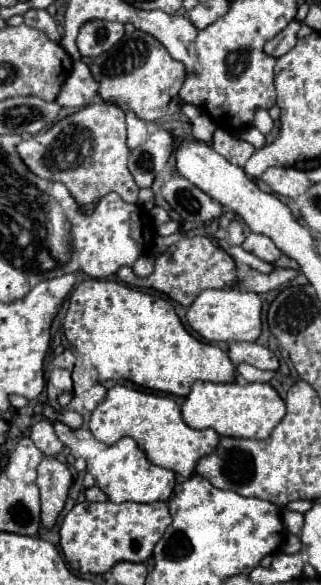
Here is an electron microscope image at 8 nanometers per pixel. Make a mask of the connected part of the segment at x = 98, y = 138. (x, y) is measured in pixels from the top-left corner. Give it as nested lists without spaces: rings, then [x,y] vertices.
[[[97,100],[85,104],[75,114],[55,122],[49,130],[21,140],[17,152],[35,176],[65,184],[81,212],[91,214],[95,204],[109,192],[117,192],[125,202],[137,202],[139,186],[127,168],[129,148],[125,146],[125,112],[111,102]]]

